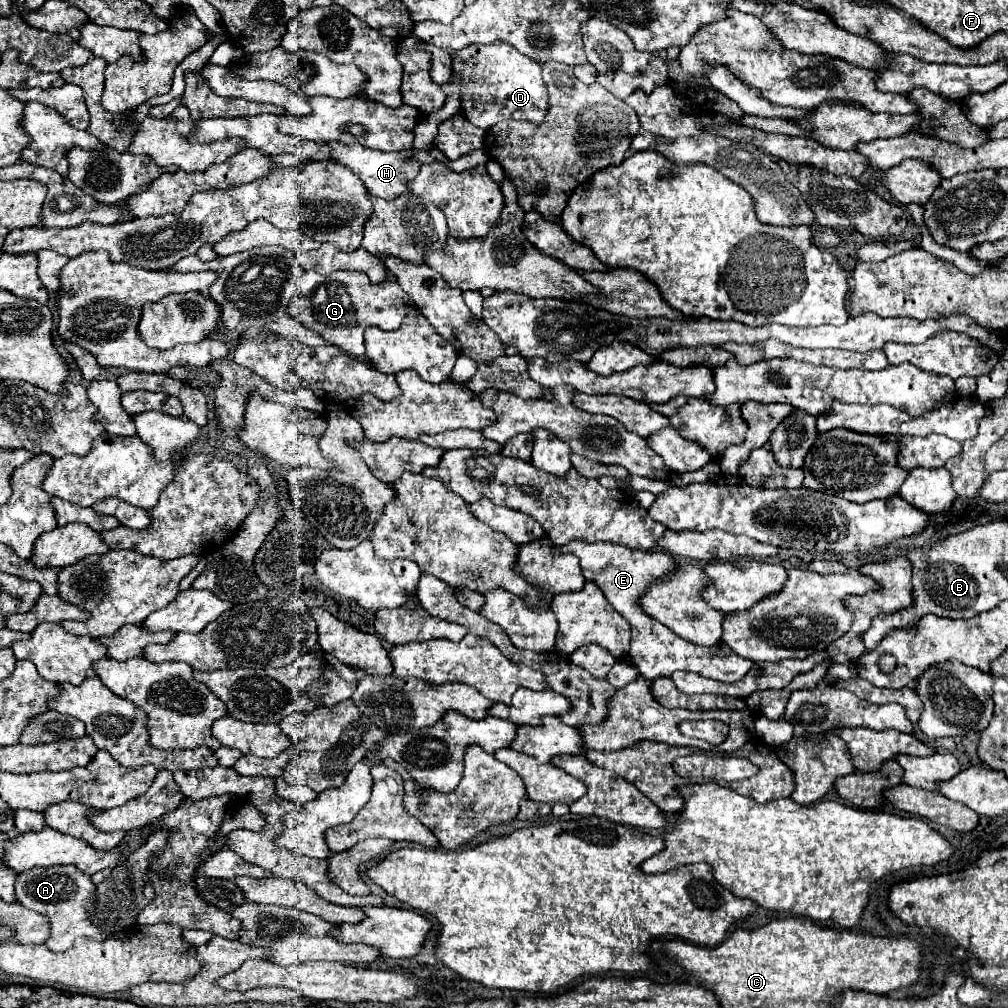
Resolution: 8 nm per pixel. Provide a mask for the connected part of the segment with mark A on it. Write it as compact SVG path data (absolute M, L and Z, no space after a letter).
M54 865L48 869L34 867L16 877L16 901L50 919L50 937L44 941L50 951L66 951L78 937L90 937L96 941L106 939L90 921L86 909L86 903L94 901L94 889L96 885L92 883L92 877L80 871L76 865Z

